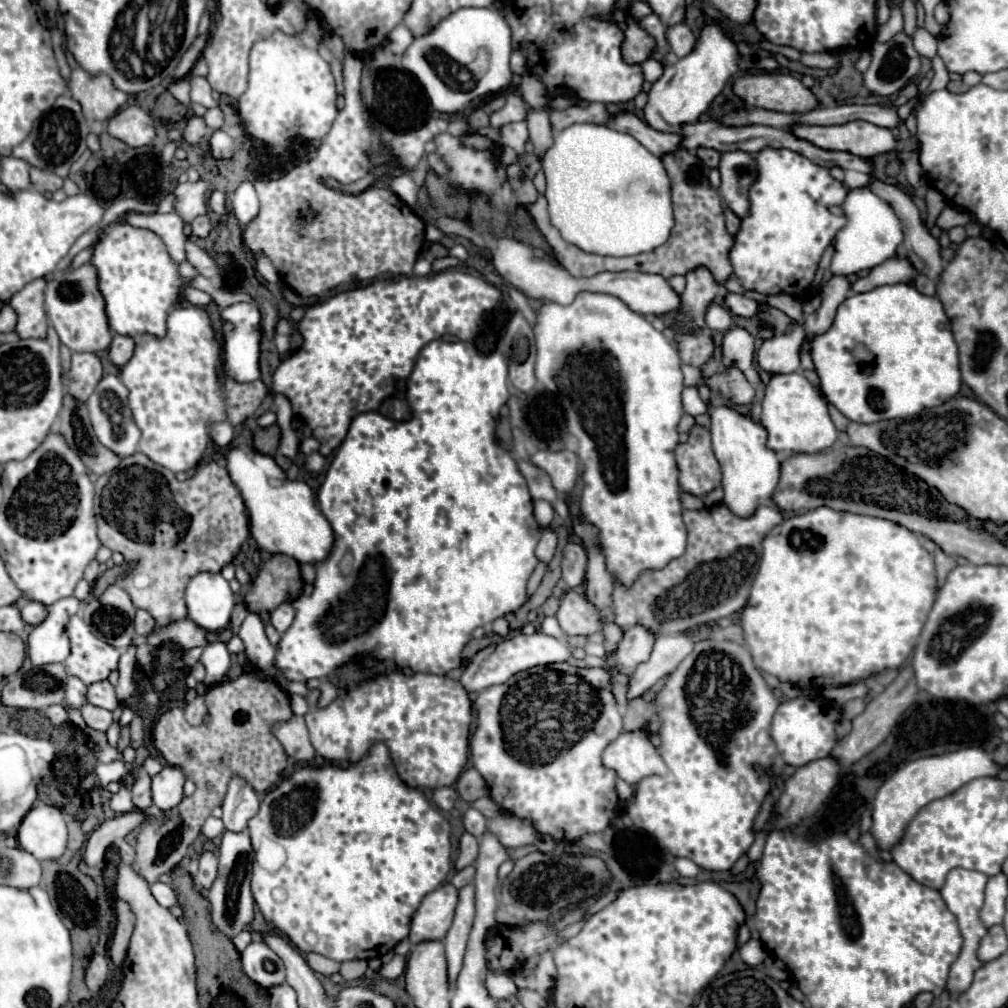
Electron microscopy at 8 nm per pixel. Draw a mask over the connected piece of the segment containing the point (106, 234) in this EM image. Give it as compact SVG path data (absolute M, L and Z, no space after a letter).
M112 223L100 231L98 241L90 261L98 269L110 329L130 337L140 333L164 333L164 317L168 317L168 309L172 309L182 295L182 277L162 239L148 229Z

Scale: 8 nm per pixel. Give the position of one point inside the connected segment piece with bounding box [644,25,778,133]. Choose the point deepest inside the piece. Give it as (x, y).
(686, 89)

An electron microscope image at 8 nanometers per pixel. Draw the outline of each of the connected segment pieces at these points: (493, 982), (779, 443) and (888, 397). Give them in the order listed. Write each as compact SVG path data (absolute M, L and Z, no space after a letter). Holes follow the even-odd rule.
M488 969L488 975L486 975L486 989L488 989L488 995L494 997L494 999L512 999L512 997L516 997L514 981L508 975L496 973L492 969Z
M800 373L774 375L770 379L762 401L762 427L768 431L768 447L776 453L818 453L830 449L838 437L826 401Z
M906 283L882 285L846 297L832 327L812 341L812 359L826 399L858 423L918 415L954 397L962 385L958 347L940 301L918 293L916 287ZM860 343L874 355L874 365L866 371L852 359L852 349Z

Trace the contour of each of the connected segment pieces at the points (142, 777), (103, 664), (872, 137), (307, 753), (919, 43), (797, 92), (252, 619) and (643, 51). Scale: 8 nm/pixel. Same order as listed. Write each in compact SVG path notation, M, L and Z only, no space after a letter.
M138 773L136 781L134 781L134 787L132 787L132 799L134 799L134 805L136 805L140 811L146 811L146 809L152 807L150 775L146 775L146 773Z
M78 615L68 621L66 631L70 637L70 655L64 661L68 673L82 679L86 685L108 679L110 671L118 667L120 651L92 637L88 625L84 625Z
M850 121L844 125L832 127L812 127L812 125L796 125L790 129L796 137L804 137L822 149L832 151L848 151L864 159L872 159L874 155L888 153L896 149L898 139L894 137L892 129L878 127L868 121Z
M294 715L288 723L276 723L272 731L284 745L286 753L290 757L294 757L298 763L308 763L316 757L316 751L308 739L308 729L306 729L304 717Z
M916 27L916 31L914 31L912 39L914 39L914 47L916 47L916 51L918 51L922 57L932 59L932 57L936 55L938 39L936 39L936 37L932 37L924 27Z
M784 73L744 75L734 81L734 93L750 107L776 109L784 113L804 113L820 107L814 93L800 79Z
M248 613L246 619L242 621L240 629L238 629L238 637L244 641L246 645L246 655L248 661L260 669L270 669L274 665L274 657L276 657L276 649L270 645L266 631L264 631L266 623L262 621L260 615L256 613Z
M634 19L628 21L628 29L624 31L624 35L626 39L622 45L622 53L628 63L642 63L656 47L656 41Z

